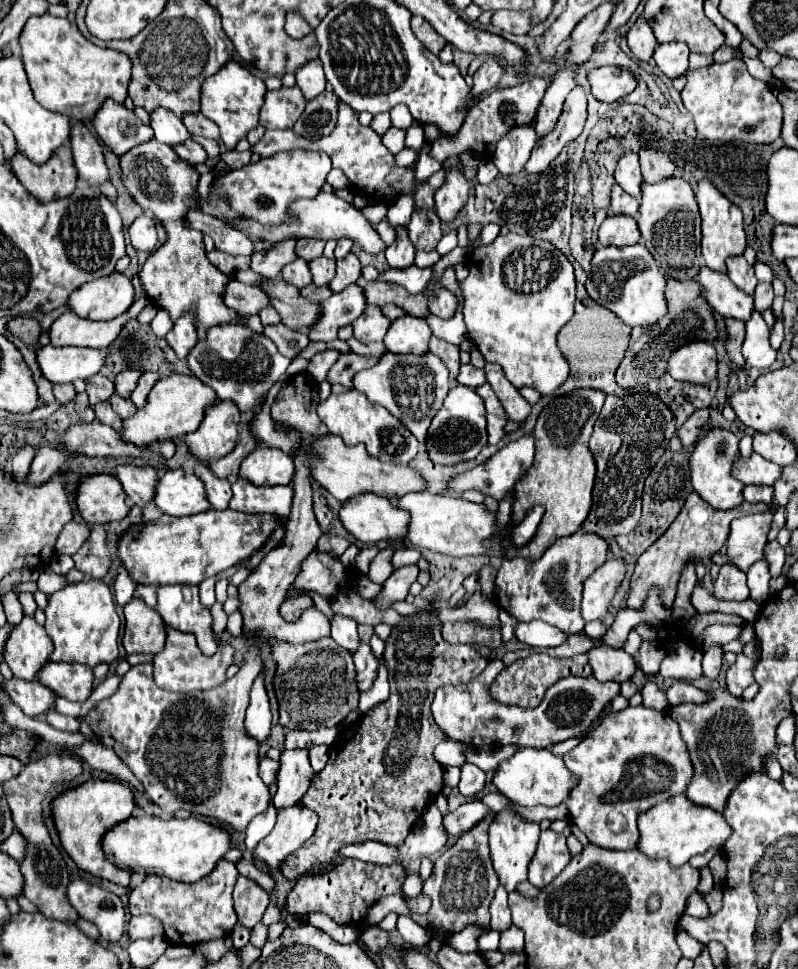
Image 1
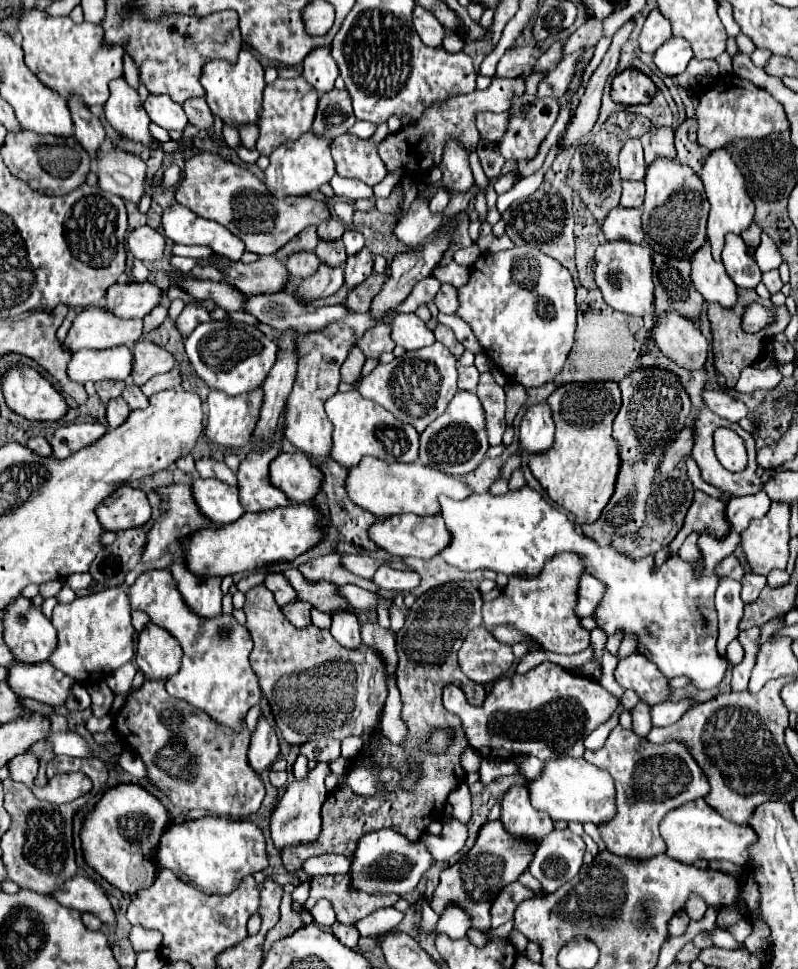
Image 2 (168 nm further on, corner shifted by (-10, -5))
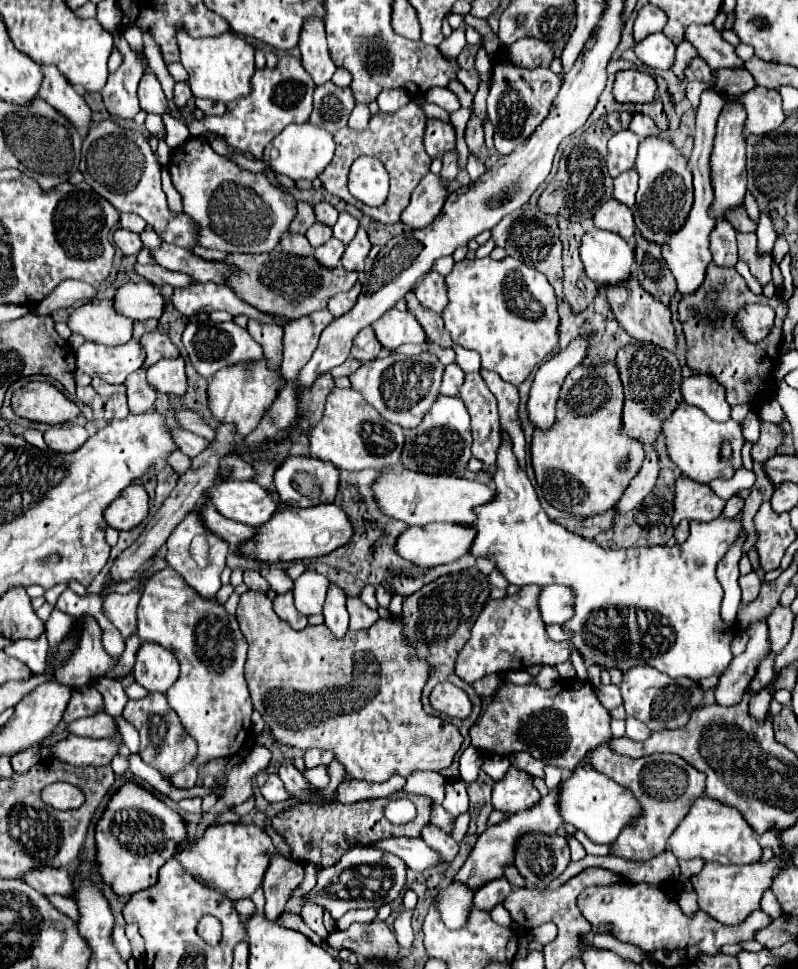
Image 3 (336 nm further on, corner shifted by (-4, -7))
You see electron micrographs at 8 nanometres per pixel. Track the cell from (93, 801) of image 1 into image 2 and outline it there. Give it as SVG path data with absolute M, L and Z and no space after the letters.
M134 783L110 787L96 803L96 809L86 817L80 839L86 863L100 873L110 885L122 893L134 895L154 883L158 865L152 857L160 843L160 835L170 825L170 813L158 797Z

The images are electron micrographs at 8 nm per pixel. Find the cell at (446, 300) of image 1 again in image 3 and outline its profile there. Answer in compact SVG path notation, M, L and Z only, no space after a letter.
M434 271L428 273L428 275L424 275L424 279L418 283L416 297L418 297L418 301L426 309L432 309L436 313L442 313L446 309L446 305L448 305L444 277L438 275L438 273L434 273Z

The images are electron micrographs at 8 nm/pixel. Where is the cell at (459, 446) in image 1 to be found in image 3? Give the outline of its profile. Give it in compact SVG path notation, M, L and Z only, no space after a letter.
M440 395L420 427L410 429L406 433L406 443L402 451L402 465L414 471L424 473L452 473L458 475L462 469L468 467L472 457L472 433L470 433L470 415L464 407L460 397L446 397Z

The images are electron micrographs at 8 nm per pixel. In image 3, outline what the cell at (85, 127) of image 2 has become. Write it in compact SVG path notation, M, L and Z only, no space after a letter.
M42 67L44 83L40 87L40 97L60 111L74 127L88 129L92 125L92 111L84 97L56 71L56 67Z

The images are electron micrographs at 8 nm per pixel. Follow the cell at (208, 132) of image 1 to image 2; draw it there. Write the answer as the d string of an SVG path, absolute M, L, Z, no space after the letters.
M186 99L182 107L188 121L198 129L212 127L212 113L210 113L210 107L206 105L206 99Z

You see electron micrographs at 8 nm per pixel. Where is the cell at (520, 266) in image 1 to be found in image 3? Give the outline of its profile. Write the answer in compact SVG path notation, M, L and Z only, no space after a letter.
M490 257L472 261L464 259L456 263L452 273L446 277L446 287L450 303L444 309L442 319L446 331L452 335L452 341L466 349L478 351L482 357L482 369L496 371L504 381L518 387L532 373L532 369L558 347L558 299L548 277L534 267L514 257L504 257L500 261L494 261Z

